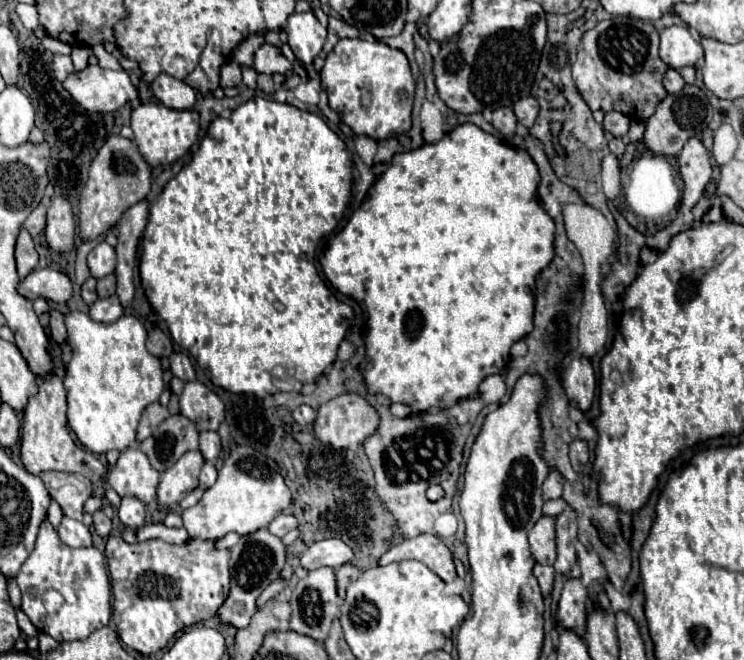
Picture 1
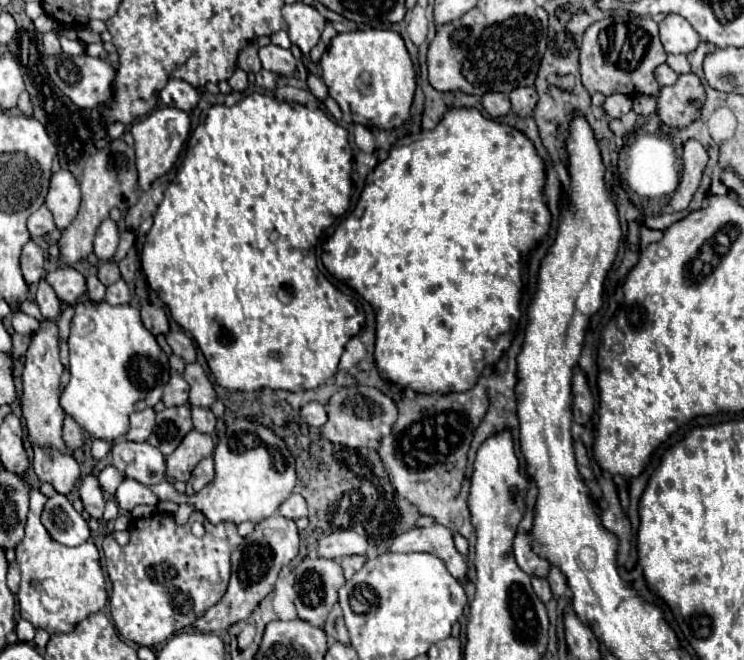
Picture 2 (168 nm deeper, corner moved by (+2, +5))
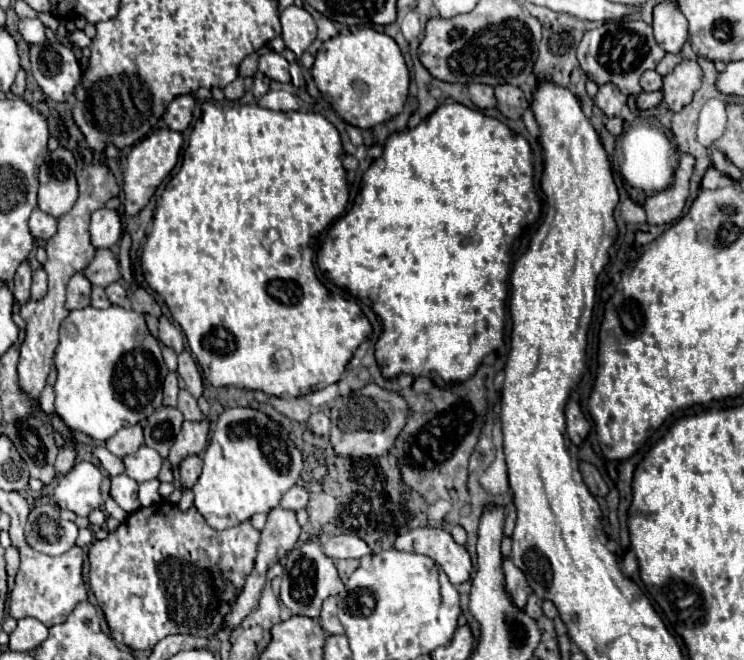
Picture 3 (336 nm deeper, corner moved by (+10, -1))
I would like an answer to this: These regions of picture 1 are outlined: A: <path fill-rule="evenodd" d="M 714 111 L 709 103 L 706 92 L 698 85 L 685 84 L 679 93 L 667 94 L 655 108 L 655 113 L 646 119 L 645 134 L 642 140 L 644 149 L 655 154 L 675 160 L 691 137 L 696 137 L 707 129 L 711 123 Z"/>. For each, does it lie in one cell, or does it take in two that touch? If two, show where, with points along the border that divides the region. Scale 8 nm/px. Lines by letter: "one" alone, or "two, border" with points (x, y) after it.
A: one

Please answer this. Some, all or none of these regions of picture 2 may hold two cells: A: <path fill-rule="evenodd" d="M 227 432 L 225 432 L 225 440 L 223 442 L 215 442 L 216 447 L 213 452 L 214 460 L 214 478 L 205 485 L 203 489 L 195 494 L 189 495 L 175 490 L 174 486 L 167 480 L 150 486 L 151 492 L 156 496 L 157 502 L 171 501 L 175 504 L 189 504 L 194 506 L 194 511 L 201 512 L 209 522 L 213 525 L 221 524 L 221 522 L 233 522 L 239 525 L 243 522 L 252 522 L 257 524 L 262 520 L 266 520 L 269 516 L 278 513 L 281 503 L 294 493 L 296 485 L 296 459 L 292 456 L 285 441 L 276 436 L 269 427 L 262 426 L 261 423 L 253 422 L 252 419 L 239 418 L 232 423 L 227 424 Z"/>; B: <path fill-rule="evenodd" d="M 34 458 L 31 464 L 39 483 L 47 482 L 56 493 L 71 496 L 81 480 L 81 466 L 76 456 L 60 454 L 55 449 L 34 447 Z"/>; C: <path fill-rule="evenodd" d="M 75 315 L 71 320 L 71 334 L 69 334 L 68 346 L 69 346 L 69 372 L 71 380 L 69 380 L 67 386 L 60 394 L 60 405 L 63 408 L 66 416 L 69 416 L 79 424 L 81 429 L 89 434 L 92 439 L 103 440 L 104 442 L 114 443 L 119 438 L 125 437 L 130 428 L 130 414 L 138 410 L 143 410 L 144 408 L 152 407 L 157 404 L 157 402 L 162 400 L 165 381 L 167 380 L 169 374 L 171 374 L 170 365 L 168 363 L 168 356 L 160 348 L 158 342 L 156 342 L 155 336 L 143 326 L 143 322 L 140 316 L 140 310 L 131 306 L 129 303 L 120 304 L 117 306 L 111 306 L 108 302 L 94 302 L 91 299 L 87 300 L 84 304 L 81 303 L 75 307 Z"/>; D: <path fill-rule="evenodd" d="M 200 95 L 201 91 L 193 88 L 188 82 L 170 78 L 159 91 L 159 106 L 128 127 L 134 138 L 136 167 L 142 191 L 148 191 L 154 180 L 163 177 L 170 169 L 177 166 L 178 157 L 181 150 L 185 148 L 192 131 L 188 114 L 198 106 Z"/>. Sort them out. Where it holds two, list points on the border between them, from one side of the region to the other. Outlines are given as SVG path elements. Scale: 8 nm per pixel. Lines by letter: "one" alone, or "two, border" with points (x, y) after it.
A: one
B: one
C: one
D: two, border (159, 104), (176, 107), (188, 113)

